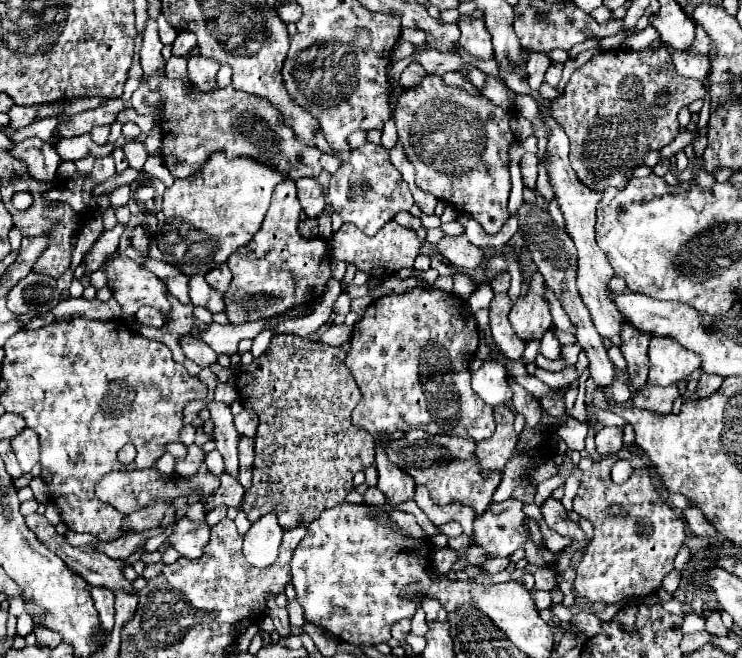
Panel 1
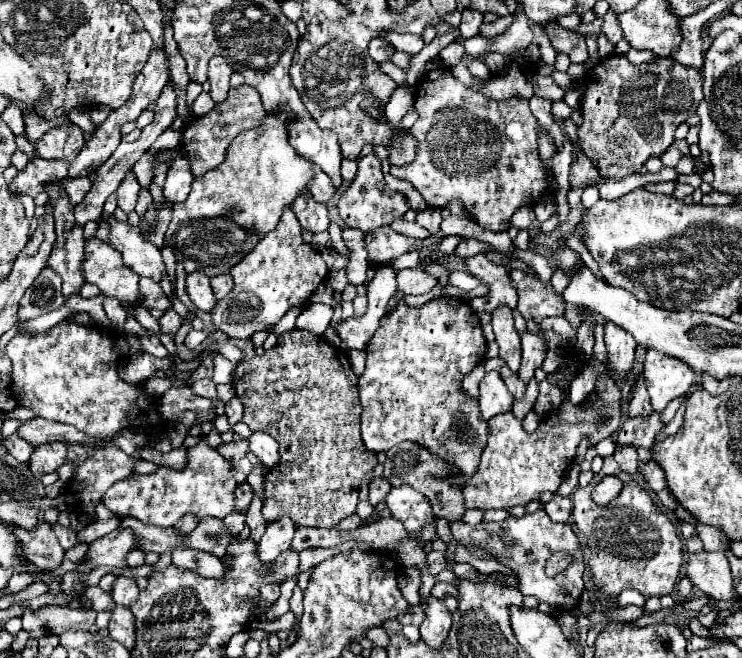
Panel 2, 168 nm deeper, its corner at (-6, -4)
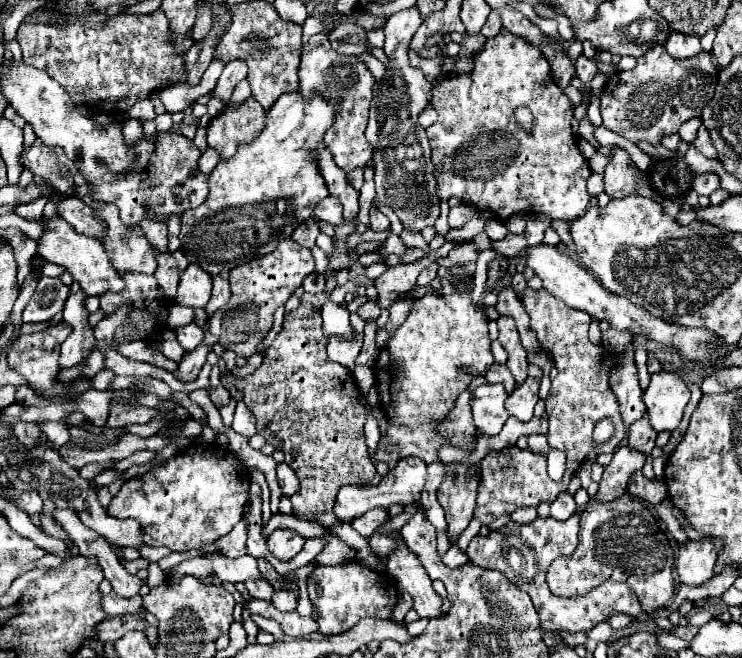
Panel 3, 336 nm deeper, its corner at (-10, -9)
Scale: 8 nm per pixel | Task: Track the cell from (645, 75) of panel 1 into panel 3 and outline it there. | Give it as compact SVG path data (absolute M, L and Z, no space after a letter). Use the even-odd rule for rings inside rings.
M655 45L637 59L633 71L619 71L609 79L601 97L603 125L633 143L649 141L659 145L663 135L677 133L681 123L701 117L703 107L715 93L717 75L719 67L711 53L701 51L695 59L671 59L663 45Z

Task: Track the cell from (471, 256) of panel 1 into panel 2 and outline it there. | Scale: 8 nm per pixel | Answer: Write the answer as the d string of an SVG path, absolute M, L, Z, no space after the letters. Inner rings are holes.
M483 254L467 256L467 258L463 258L463 264L475 278L479 278L481 282L485 282L489 286L487 304L485 304L487 312L493 312L501 304L507 304L509 308L517 306L517 290L513 288L505 266L489 262Z

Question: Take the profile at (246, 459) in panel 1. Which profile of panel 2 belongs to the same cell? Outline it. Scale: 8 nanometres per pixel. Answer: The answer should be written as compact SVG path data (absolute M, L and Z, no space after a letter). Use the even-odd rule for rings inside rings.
M253 492L253 500L251 500L251 506L249 506L249 510L247 510L247 526L251 528L251 538L255 540L255 542L259 542L259 538L261 538L261 534L263 534L263 530L265 530L265 526L267 526L267 522L263 520L263 516L261 516L261 498L259 498L259 494L255 494Z

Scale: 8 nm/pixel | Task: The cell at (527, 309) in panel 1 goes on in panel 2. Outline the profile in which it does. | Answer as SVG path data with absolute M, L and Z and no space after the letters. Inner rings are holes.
M525 330L521 334L521 346L523 346L523 360L521 360L521 368L517 374L527 384L533 378L535 368L539 368L545 360L547 340L541 334L533 334L533 332Z

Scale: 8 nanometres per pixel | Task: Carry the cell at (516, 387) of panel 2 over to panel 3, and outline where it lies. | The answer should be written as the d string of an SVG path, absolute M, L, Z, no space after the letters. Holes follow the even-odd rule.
M493 363L485 373L485 378L489 384L503 383L509 393L515 389L515 379L513 379L513 375L511 375L511 371L507 369L506 365Z

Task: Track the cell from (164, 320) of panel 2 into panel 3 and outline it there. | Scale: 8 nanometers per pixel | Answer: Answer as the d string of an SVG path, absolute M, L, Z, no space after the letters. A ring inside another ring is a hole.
M195 323L185 325L185 327L177 327L175 335L177 335L177 341L181 343L181 347L185 351L193 351L203 341L203 329Z

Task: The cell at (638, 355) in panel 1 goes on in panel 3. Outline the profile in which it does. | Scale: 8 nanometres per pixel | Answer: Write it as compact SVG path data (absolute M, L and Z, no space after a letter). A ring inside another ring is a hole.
M647 415L639 421L635 421L627 433L627 445L635 451L641 451L645 455L651 455L651 449L655 447L657 433L651 429Z

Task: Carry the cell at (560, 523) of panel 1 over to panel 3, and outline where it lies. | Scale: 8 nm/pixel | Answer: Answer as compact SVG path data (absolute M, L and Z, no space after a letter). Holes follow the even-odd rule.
M563 491L553 503L551 503L551 517L557 521L565 521L575 513L575 499L571 493Z

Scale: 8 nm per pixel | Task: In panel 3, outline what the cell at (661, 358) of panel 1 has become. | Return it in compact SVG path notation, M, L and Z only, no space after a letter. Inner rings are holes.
M661 371L651 375L651 383L643 393L643 403L647 407L651 427L657 433L675 431L681 423L689 395L689 387L675 373Z

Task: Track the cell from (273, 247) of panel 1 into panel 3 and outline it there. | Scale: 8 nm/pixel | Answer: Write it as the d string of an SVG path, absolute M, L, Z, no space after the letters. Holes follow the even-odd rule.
M291 237L283 239L273 253L267 253L261 259L257 257L243 267L235 267L235 271L229 273L231 299L227 307L221 307L209 319L209 331L219 337L219 343L225 349L231 349L235 355L249 359L257 353L257 345L269 333L275 309L281 307L313 271L315 259L311 251L299 247Z

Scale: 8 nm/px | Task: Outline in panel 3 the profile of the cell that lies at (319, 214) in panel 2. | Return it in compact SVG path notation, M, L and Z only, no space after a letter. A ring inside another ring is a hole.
M309 219L309 221L305 221L303 225L299 225L291 237L293 237L293 241L299 243L301 247L311 249L311 247L315 245L315 239L317 239L319 233L321 233L321 231L319 231L317 221L315 221L315 219Z

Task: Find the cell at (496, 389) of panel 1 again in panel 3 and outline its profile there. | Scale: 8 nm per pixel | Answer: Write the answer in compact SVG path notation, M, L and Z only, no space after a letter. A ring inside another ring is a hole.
M501 383L481 385L475 389L471 399L471 411L479 433L483 435L499 435L509 413L505 409L507 391Z

